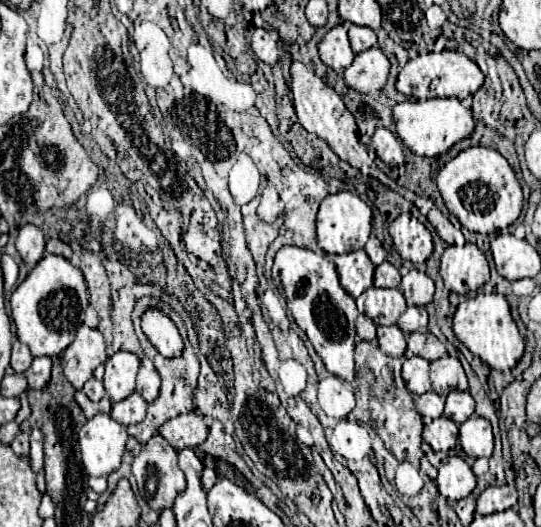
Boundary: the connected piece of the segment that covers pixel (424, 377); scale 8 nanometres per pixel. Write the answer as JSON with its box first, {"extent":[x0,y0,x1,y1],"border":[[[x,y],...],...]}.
{"extent":[402,357,430,395],"border":[[[408,357],[402,365],[402,379],[406,383],[406,389],[414,395],[422,395],[430,389],[430,361],[422,357]]]}

